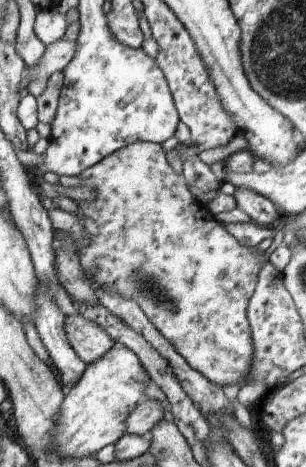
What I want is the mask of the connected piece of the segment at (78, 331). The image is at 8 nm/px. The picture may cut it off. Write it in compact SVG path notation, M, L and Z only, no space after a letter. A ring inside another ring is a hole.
M80 314L65 317L63 327L68 342L87 365L95 363L116 344L102 327Z

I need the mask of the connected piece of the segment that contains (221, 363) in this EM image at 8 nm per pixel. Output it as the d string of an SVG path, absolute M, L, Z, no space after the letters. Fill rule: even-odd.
M136 141L127 144L118 150L105 156L100 162L94 166L84 169L78 175L80 178L80 186L88 186L96 192L96 196L87 202L73 200L78 206L79 213L74 213L82 226L84 226L84 240L82 242L73 238L72 233L65 231L56 231L58 239L66 239L71 242L73 250L77 253L77 259L81 270L87 272L93 280L94 286L99 285L102 289L109 289L117 292L118 295L125 299L134 301L140 310L148 317L148 320L156 327L165 339L169 340L174 350L186 362L199 373L204 375L210 382L218 386L228 386L231 384L240 384L242 386L245 376L248 374L252 362L253 344L251 341L251 330L248 319L246 318L246 307L248 306L249 298L254 292L259 272L264 268L264 265L269 262L269 259L264 255L264 251L260 251L258 247L248 247L240 244L240 242L230 235L223 226L215 219L214 214L206 208L205 205L195 201L195 196L192 195L188 182L184 175L179 174L173 167L170 166L166 159L164 147L161 144L152 141ZM91 268L98 268L94 273Z

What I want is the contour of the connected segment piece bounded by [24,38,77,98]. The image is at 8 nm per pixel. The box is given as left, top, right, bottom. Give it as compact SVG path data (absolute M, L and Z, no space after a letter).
M65 39L57 40L55 43L48 44L40 62L34 67L25 69L25 76L30 78L24 93L40 96L46 89L47 78L55 72L63 71L70 59L76 52L76 41L68 41Z

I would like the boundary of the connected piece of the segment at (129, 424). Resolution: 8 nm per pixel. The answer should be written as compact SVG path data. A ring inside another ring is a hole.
M144 398L127 418L125 433L148 435L163 419L163 416L164 407L158 399Z

